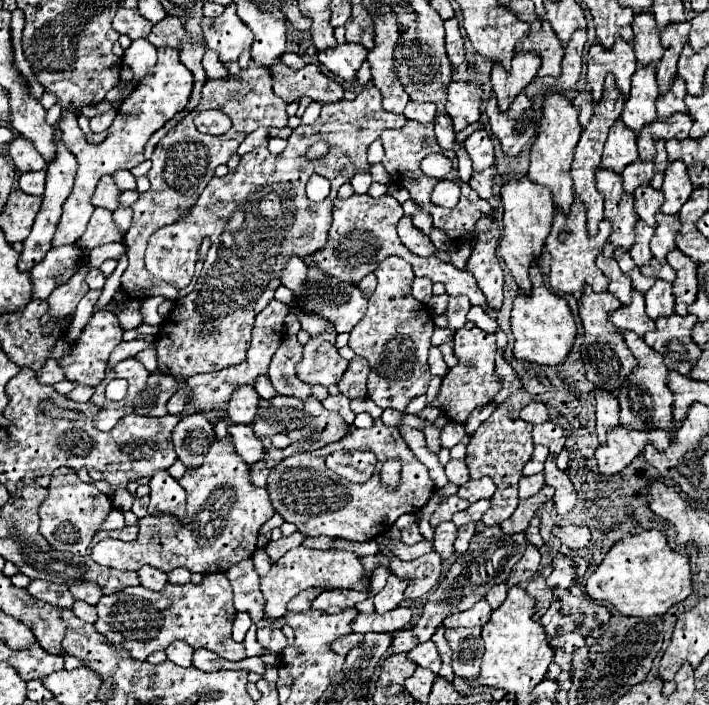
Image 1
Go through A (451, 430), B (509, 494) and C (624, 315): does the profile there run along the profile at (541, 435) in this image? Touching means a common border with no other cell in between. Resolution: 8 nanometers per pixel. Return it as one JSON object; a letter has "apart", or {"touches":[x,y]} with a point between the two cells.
{"A":"apart","B":{"touches":[531,436]},"C":"apart"}

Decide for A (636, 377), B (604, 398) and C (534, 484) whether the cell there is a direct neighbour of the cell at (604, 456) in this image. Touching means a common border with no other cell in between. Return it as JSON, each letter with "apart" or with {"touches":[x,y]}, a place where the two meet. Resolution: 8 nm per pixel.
{"A":{"touches":[633,428]},"B":{"touches":[607,434]},"C":"apart"}

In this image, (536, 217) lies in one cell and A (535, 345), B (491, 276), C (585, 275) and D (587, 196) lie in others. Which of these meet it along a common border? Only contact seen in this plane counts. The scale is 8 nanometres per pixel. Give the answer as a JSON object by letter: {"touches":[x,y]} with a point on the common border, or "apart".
{"A":{"touches":[530,282]},"B":{"touches":[498,244]},"C":{"touches":[550,228]},"D":"apart"}

